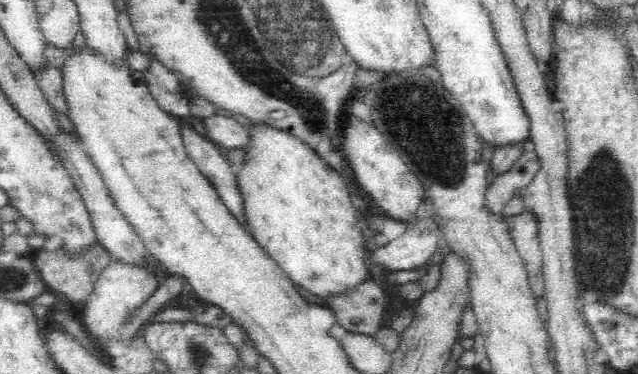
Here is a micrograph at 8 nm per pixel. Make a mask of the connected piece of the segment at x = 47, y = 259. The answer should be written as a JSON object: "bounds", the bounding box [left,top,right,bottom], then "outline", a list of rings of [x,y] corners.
{"bounds":[33,241,113,303],"outline":[[[95,241],[78,252],[69,252],[63,245],[55,251],[42,249],[35,255],[33,263],[39,275],[45,280],[50,292],[61,295],[65,300],[79,303],[86,301],[103,266],[106,266],[113,257],[113,252],[109,252],[99,241]]]}

